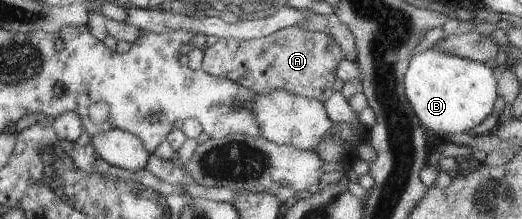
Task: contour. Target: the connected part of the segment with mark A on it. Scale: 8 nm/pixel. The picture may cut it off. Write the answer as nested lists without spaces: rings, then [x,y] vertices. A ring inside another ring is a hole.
[[[298,26],[284,27],[257,39],[218,38],[202,54],[200,69],[204,74],[231,80],[254,94],[285,90],[318,102],[328,100],[333,93],[336,64],[344,59],[344,52],[332,36]]]

